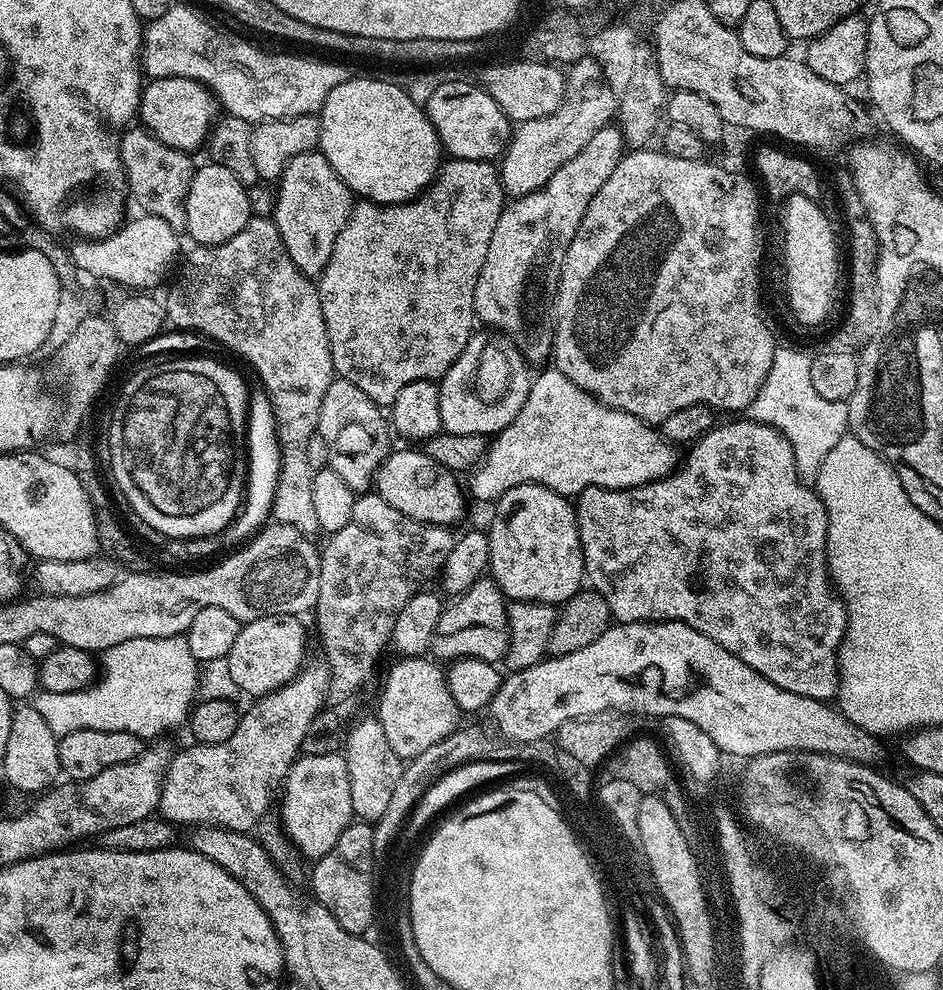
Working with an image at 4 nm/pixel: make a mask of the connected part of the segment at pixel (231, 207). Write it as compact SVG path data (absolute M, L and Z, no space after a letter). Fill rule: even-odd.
M205 162L197 167L192 174L190 190L186 198L186 222L184 228L192 235L192 244L203 246L205 244L224 244L234 234L238 234L246 226L246 222L254 215L247 196L247 187L226 166Z

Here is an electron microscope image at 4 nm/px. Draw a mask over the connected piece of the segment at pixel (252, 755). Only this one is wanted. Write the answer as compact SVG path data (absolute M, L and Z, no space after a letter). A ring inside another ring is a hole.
M317 658L317 660L309 659L301 668L299 674L286 686L282 686L278 691L271 692L268 696L259 697L246 711L241 715L240 724L234 730L234 734L230 734L230 738L226 738L226 742L214 742L213 744L201 744L199 742L189 743L189 748L184 748L175 753L172 757L172 762L168 767L168 774L164 777L164 785L160 791L160 807L159 815L163 819L168 820L177 826L185 826L184 824L192 824L191 826L211 826L214 828L229 828L235 832L251 833L267 817L268 807L272 804L272 783L283 781L288 775L292 764L301 755L304 747L304 739L306 738L306 726L310 726L310 722L322 709L325 707L328 697L328 688L331 686L331 674L325 661Z

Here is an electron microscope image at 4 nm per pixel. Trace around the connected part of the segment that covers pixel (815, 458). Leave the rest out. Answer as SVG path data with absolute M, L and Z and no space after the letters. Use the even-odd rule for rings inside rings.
M777 346L774 350L774 362L754 402L746 410L751 419L772 425L784 435L786 442L790 442L794 450L794 466L798 470L798 478L809 486L815 485L818 470L822 470L822 462L826 462L826 454L830 454L830 450L834 450L840 439L850 432L847 403L821 398L814 391L814 381L810 379L811 365L812 356L809 353Z

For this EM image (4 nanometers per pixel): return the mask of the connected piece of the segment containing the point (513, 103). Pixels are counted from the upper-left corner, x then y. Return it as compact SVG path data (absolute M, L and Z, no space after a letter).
M523 58L508 60L505 64L488 64L480 72L478 83L481 88L502 106L509 120L523 122L534 118L546 118L558 110L564 101L566 76L555 63L528 61Z

